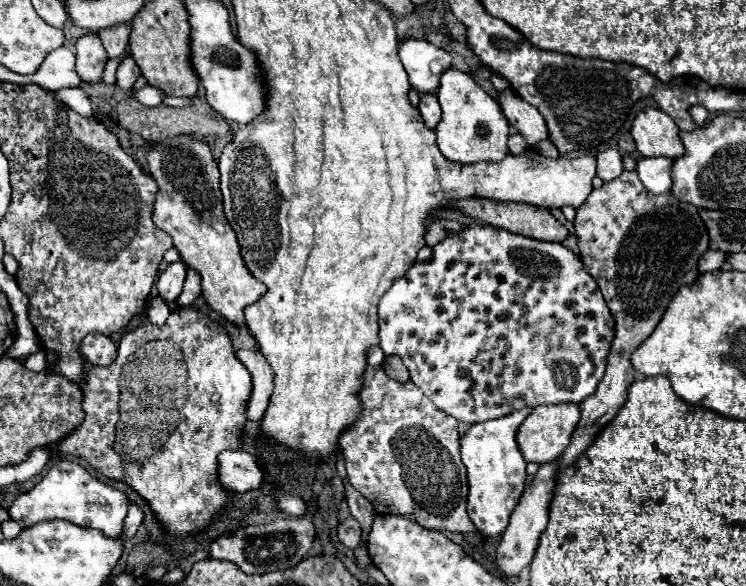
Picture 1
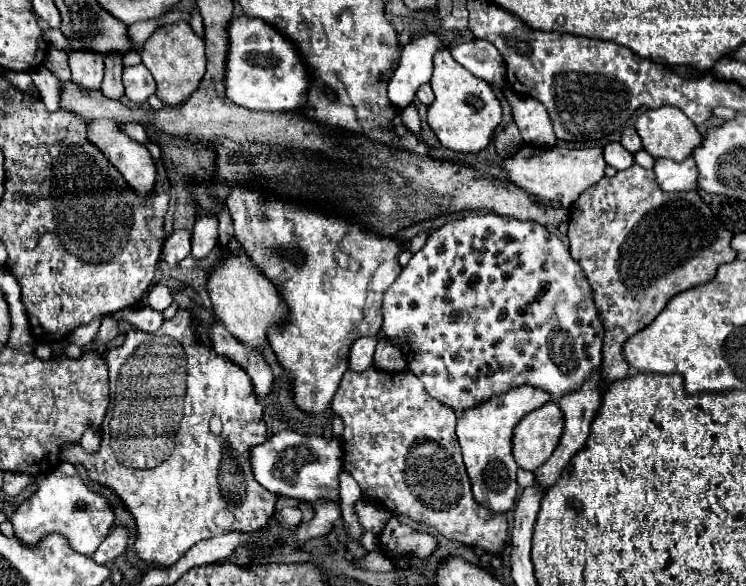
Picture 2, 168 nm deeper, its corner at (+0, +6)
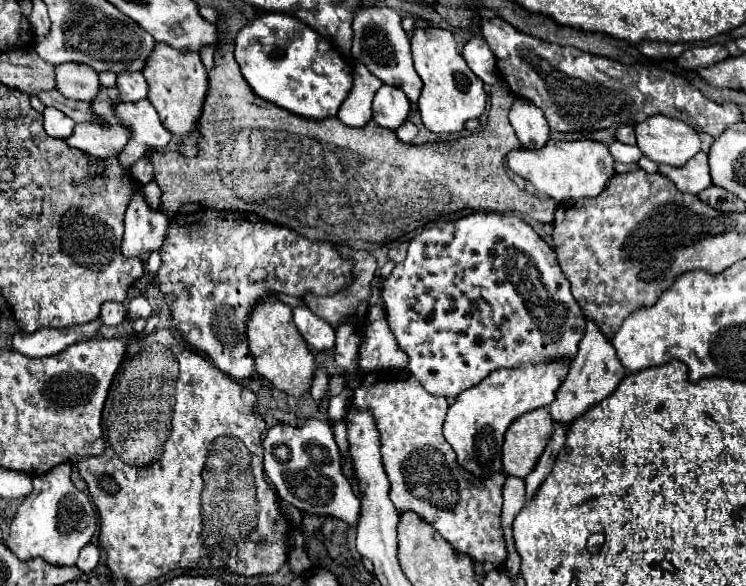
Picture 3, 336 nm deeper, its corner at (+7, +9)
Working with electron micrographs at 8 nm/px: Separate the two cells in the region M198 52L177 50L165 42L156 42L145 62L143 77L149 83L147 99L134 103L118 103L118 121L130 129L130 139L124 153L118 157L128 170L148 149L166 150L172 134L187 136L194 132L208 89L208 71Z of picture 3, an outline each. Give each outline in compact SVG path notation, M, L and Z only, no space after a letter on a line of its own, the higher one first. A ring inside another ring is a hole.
M156 42L145 62L143 77L149 83L147 99L157 110L161 123L170 133L187 136L194 132L208 89L208 71L198 52L177 50Z
M148 99L118 103L115 113L118 121L131 133L128 146L118 157L124 169L130 169L148 149L166 150L172 133L163 126L157 110Z

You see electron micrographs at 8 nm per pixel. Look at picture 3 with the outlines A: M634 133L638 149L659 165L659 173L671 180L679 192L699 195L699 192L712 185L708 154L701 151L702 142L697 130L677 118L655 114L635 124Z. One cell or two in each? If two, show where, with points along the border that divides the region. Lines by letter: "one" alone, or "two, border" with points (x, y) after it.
A: two, border (700, 151), (683, 165), (673, 166), (665, 163), (659, 165)

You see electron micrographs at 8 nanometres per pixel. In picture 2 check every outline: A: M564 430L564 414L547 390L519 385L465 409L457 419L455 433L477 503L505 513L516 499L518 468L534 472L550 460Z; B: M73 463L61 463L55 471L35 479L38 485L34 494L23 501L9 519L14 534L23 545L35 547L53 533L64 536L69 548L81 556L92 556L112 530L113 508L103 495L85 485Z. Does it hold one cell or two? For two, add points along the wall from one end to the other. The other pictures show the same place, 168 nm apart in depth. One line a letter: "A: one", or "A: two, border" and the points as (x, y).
A: two, border (550, 399), (546, 404), (528, 412), (512, 430), (511, 452), (519, 467)
B: one

